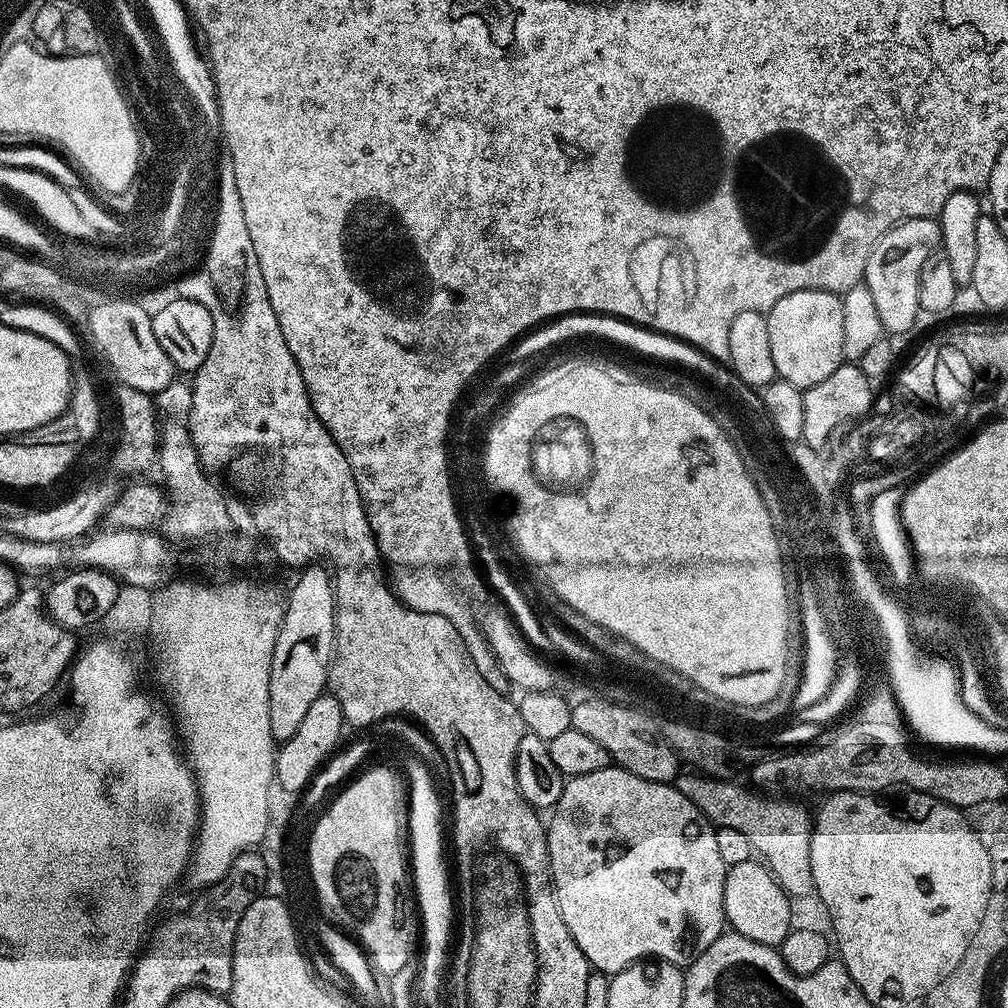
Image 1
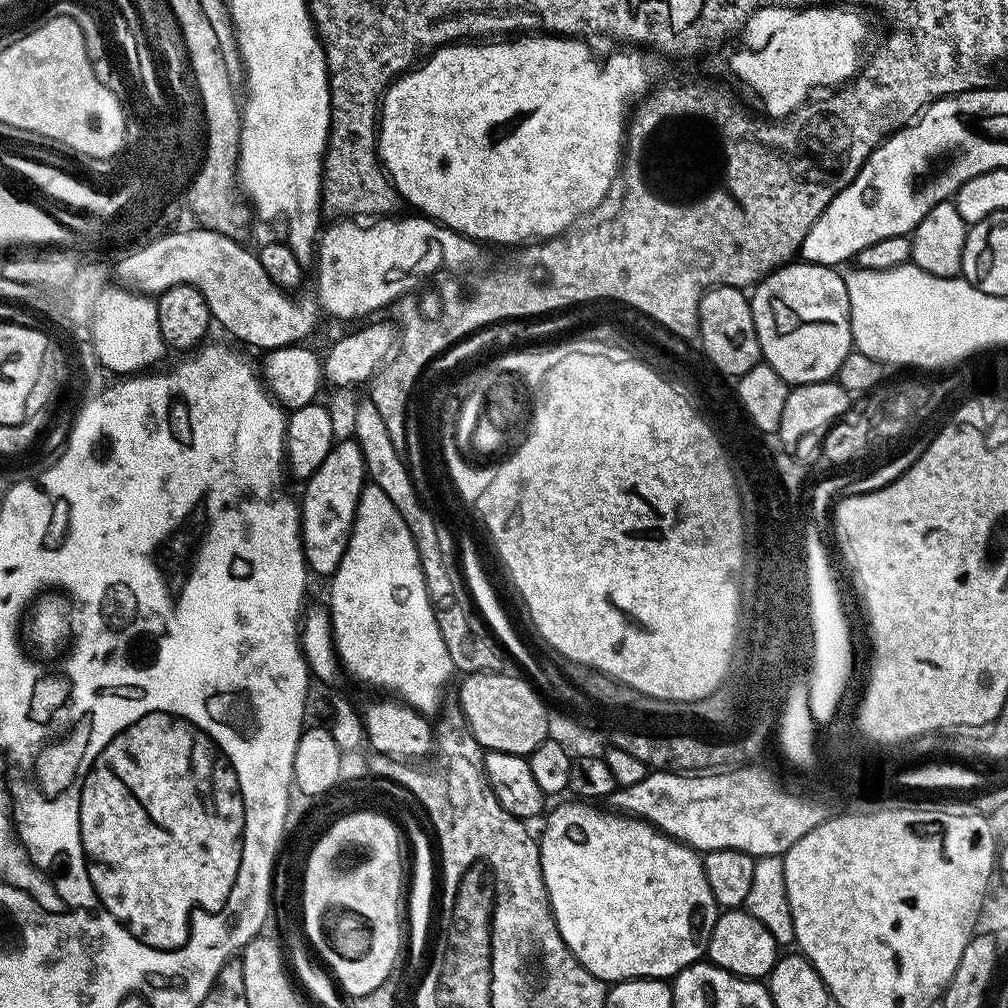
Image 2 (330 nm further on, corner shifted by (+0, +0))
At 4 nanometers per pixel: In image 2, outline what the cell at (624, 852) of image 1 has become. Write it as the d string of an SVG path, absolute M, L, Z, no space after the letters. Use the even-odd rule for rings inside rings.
M572 798L569 801L569 804L560 804L552 813L550 813L551 811L547 813L548 821L544 824L544 833L539 833L538 843L544 885L548 891L548 901L552 907L556 925L566 946L578 958L578 962L582 966L586 966L586 970L590 970L590 974L594 974L605 982L641 978L674 978L682 969L697 963L708 951L708 943L718 915L718 905L710 890L710 882L706 882L706 870L701 853L697 849L689 848L687 844L675 840L673 836L661 832L646 820L637 820L635 816L626 816L615 810L609 810L607 807L585 802L580 798Z

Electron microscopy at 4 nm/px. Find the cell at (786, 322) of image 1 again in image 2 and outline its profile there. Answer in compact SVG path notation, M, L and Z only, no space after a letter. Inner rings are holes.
M789 262L765 276L751 293L754 330L758 334L763 363L771 366L790 386L833 379L838 366L842 366L842 358L853 351L850 298L844 276L838 273L836 268L821 264Z

